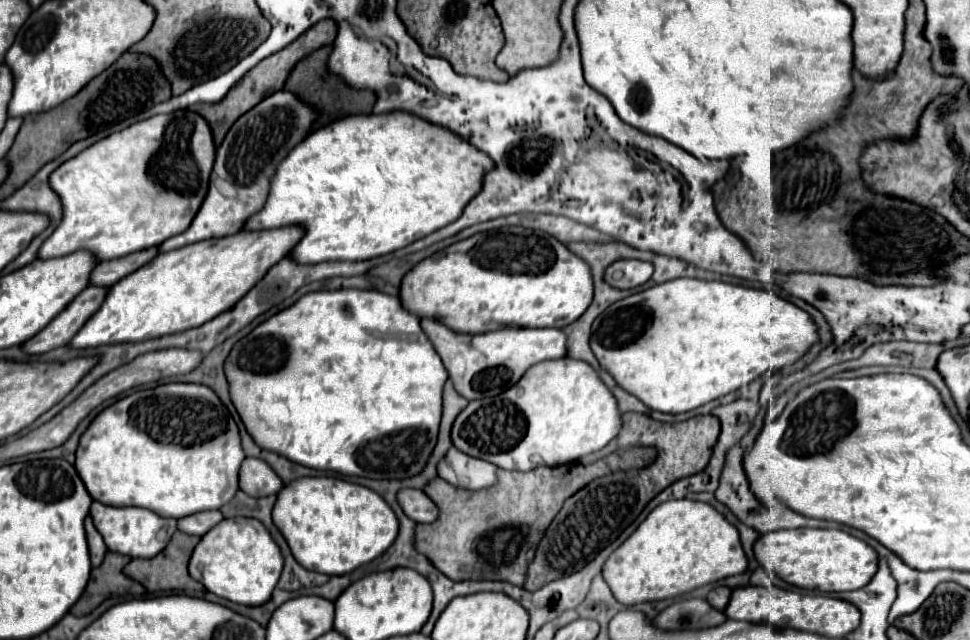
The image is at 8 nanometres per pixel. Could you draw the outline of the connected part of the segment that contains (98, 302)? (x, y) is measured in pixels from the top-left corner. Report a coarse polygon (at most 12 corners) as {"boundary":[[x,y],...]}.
{"boundary":[[88,286],[42,332],[26,354],[64,346],[102,306],[110,288]]}

